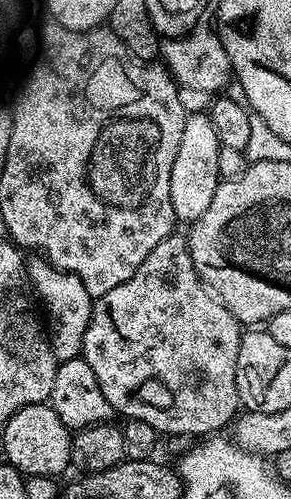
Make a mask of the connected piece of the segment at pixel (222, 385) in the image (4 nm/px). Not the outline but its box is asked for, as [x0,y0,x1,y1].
[82,232,241,436]

